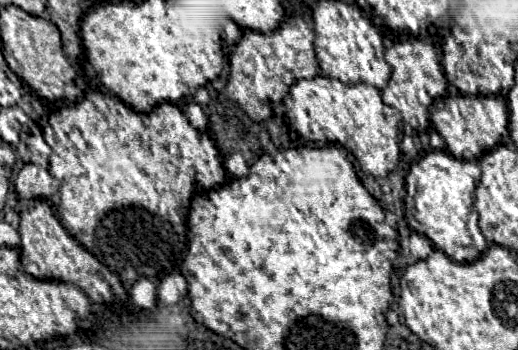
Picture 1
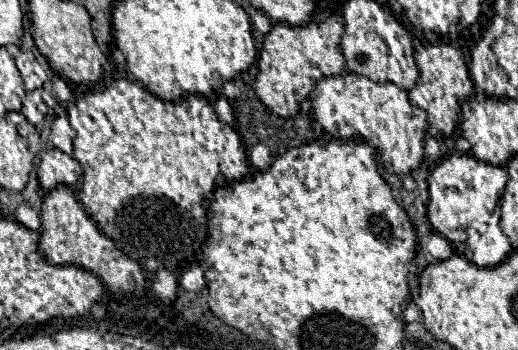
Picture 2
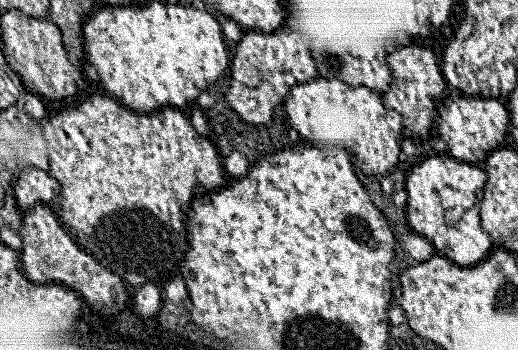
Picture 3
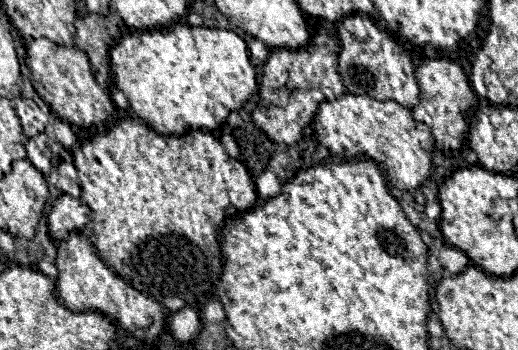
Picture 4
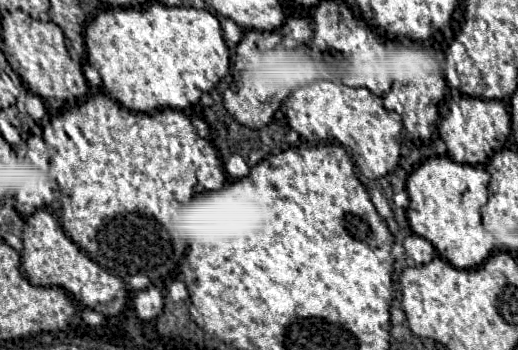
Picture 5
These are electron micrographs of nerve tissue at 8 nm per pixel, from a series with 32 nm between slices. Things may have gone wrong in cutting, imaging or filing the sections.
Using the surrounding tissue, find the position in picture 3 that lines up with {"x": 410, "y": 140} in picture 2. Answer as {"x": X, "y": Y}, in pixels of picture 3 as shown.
{"x": 385, "y": 141}

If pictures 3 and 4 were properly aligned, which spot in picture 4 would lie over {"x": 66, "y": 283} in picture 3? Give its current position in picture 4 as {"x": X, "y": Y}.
{"x": 103, "y": 309}

